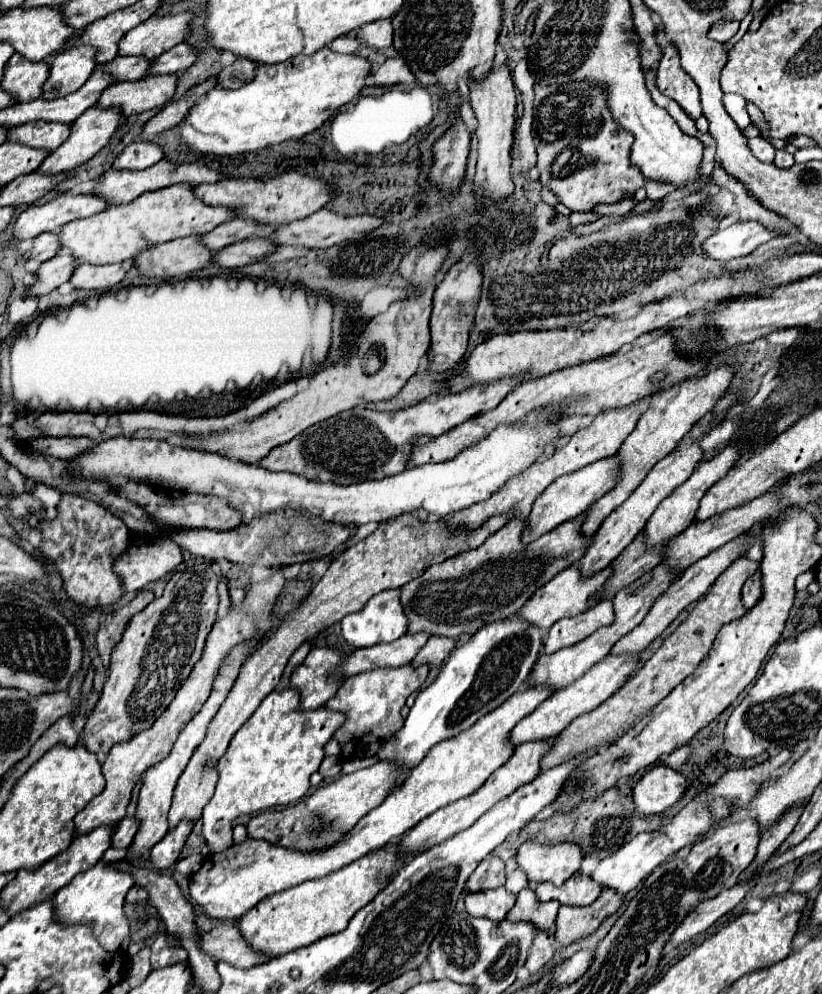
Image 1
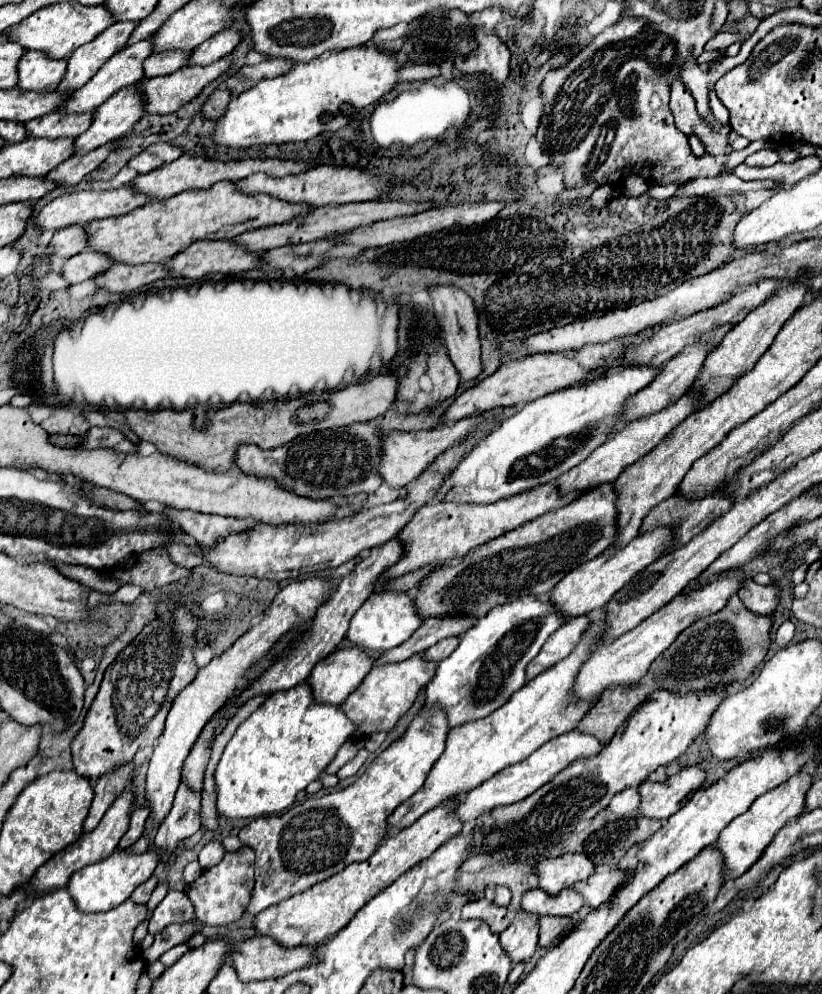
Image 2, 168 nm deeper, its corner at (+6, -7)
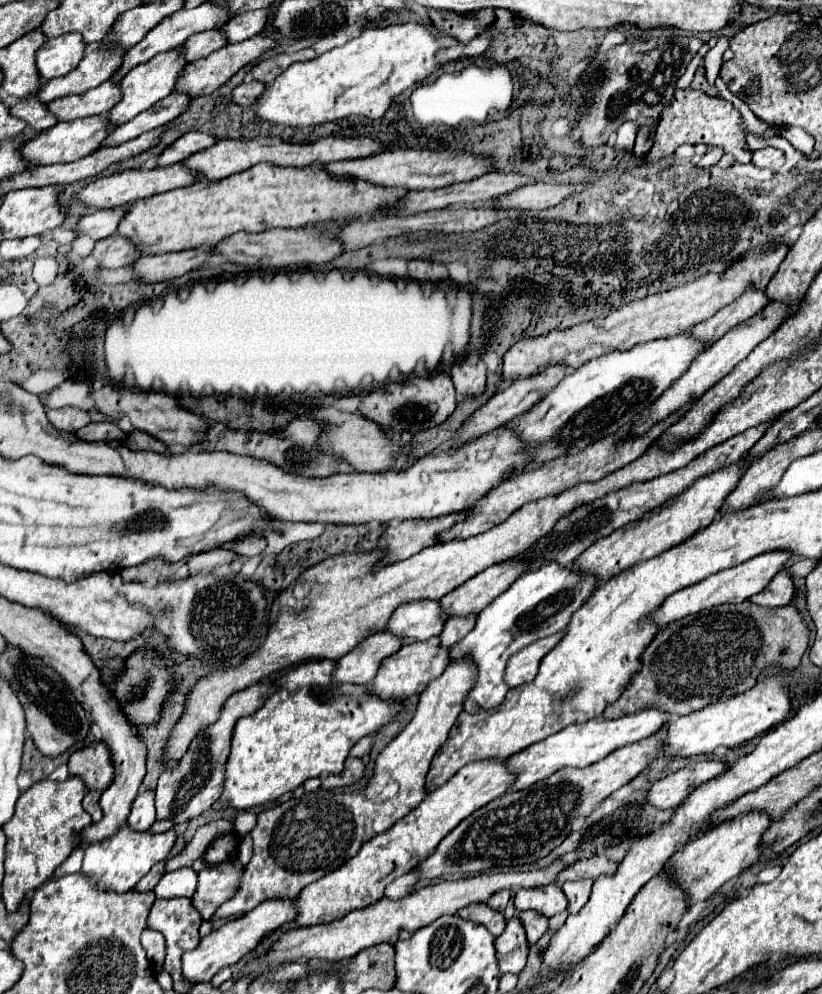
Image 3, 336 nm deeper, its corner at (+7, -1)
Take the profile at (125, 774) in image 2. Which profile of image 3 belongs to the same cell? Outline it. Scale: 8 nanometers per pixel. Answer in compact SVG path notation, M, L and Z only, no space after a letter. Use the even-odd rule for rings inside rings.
M90 790L86 796L84 796L84 800L82 800L82 806L84 806L84 810L92 816L92 822L98 822L100 818L102 818L102 808L100 808L100 804L98 804L98 800L100 800L100 790Z

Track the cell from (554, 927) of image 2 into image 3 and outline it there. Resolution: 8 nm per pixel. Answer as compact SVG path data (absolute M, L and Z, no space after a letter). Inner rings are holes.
M526 910L526 912L518 912L516 916L522 920L530 944L538 942L542 938L542 934L546 934L546 930L548 930L548 918L542 918L542 914L536 914L534 910L530 910L530 912Z

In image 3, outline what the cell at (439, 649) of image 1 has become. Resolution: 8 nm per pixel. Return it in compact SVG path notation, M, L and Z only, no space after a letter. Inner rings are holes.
M470 614L468 618L450 618L444 624L444 630L440 634L440 646L442 648L452 648L456 642L460 642L472 628L476 622L476 614Z

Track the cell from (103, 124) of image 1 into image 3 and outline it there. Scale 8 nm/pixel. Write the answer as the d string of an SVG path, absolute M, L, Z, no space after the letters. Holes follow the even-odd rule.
M174 48L170 52L162 52L158 54L156 58L148 60L146 64L142 66L136 66L130 70L130 74L126 74L122 80L120 80L120 88L122 88L122 100L108 112L108 124L110 126L120 126L120 124L126 124L128 120L132 120L134 116L138 116L140 112L146 112L150 110L158 100L166 98L168 94L172 94L174 90L174 82L180 74L180 70L184 68L184 58L180 56L180 50Z

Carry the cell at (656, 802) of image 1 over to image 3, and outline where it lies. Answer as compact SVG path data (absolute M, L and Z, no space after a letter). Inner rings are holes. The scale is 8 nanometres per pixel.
M692 762L682 770L654 782L648 792L648 802L660 810L676 808L696 786L712 780L724 770L726 766L722 762Z

